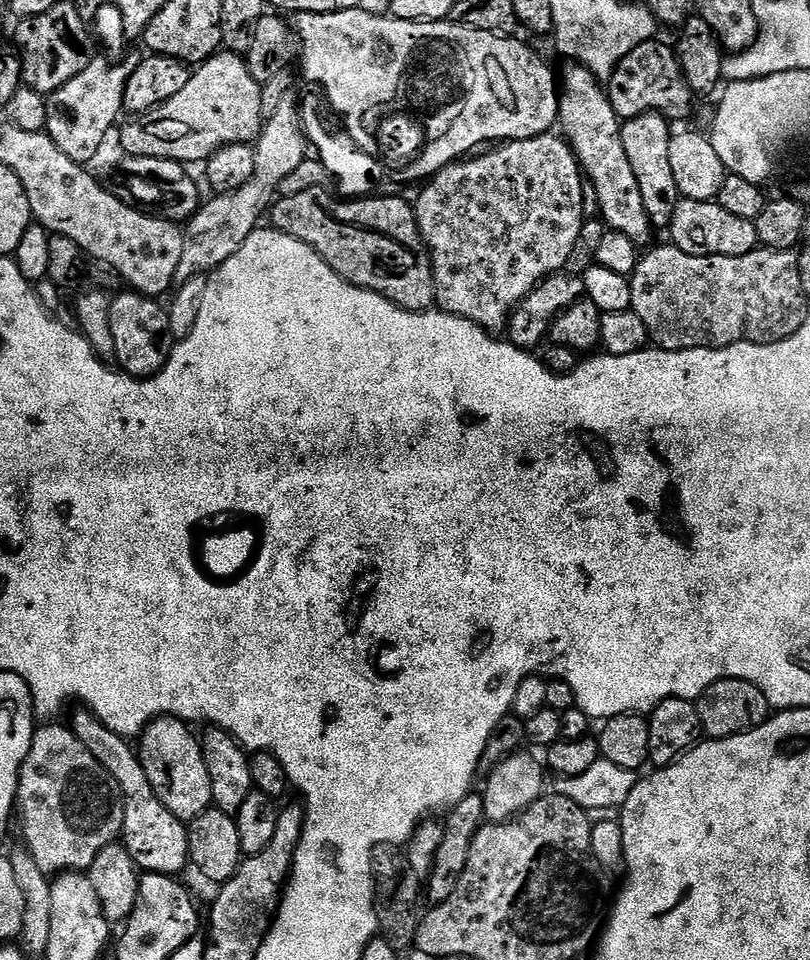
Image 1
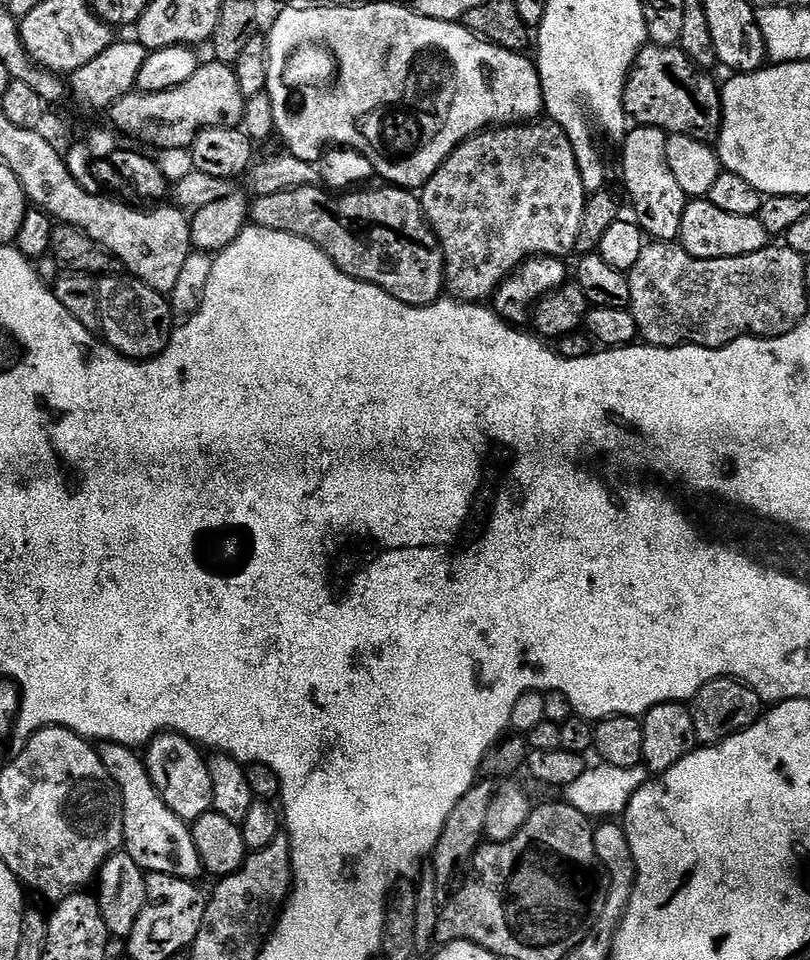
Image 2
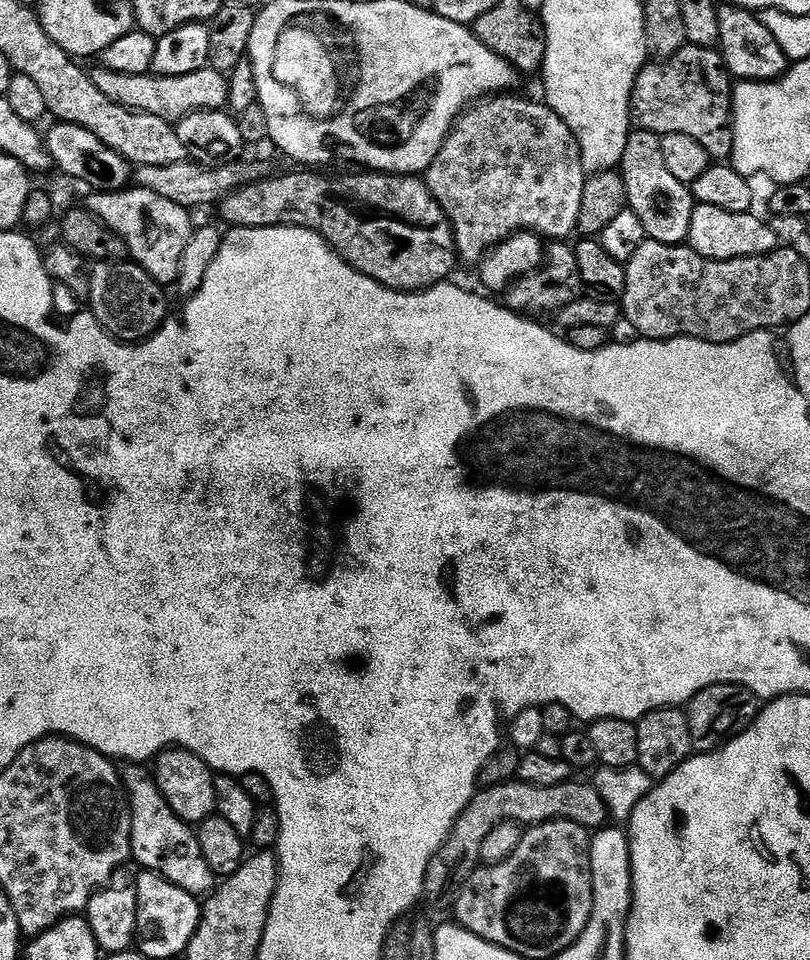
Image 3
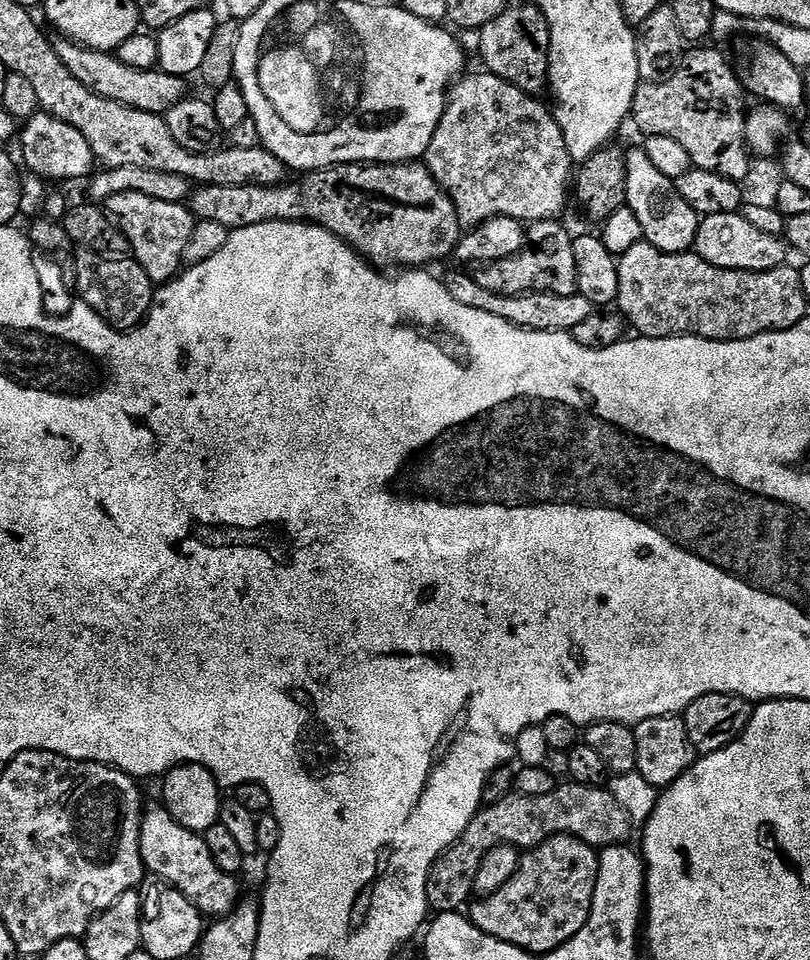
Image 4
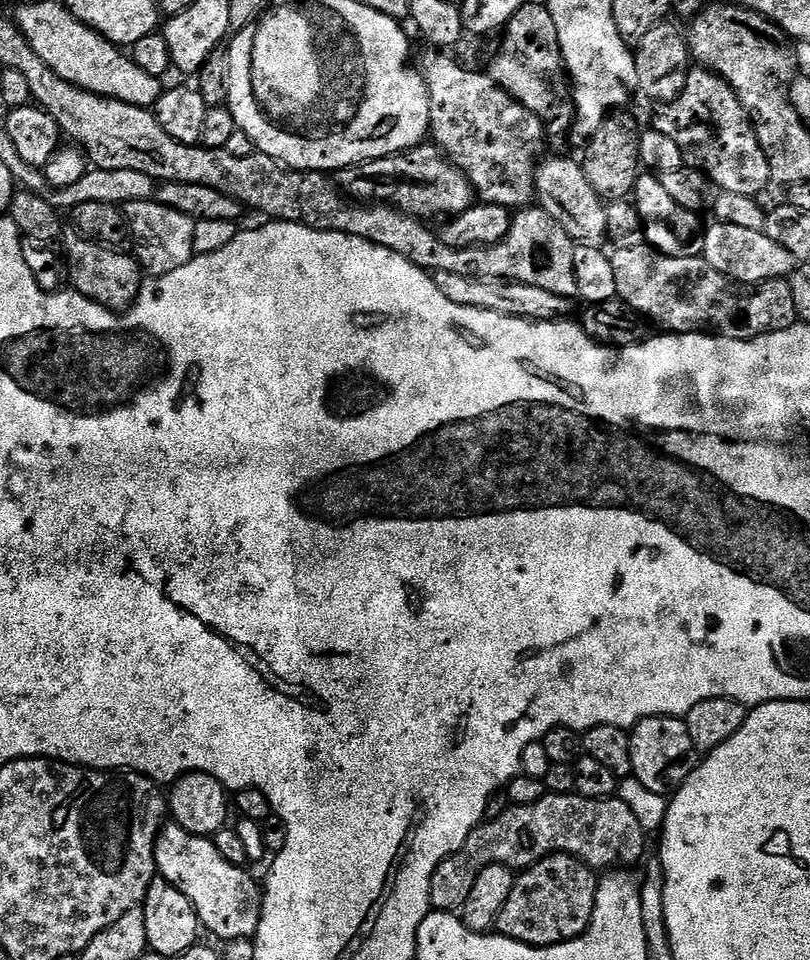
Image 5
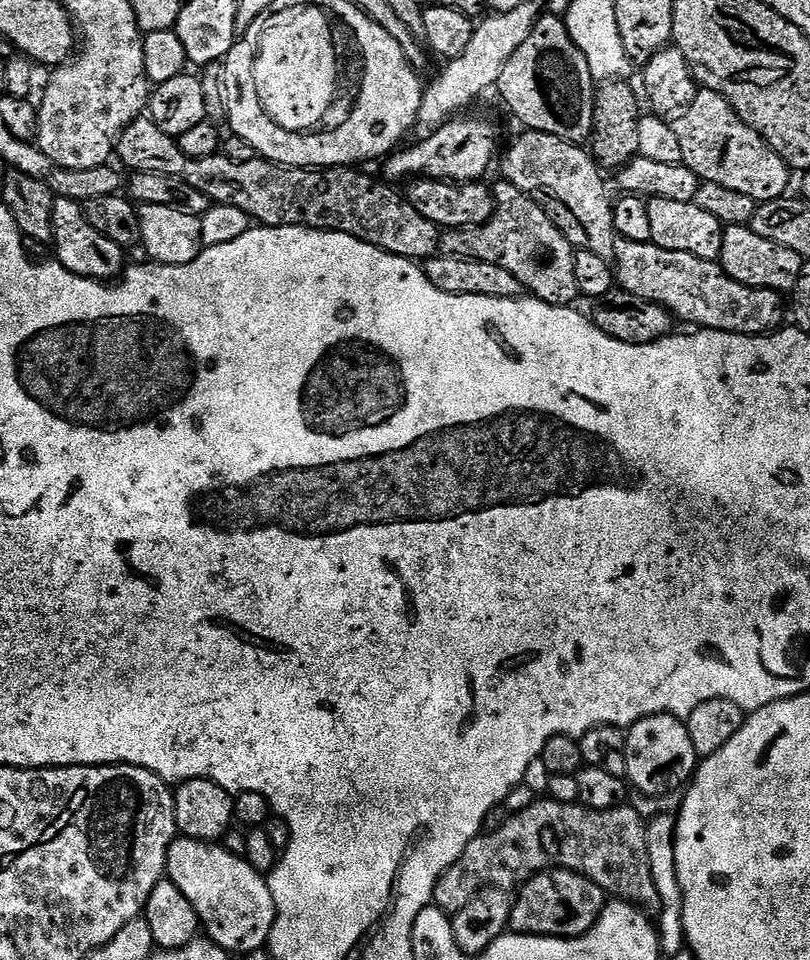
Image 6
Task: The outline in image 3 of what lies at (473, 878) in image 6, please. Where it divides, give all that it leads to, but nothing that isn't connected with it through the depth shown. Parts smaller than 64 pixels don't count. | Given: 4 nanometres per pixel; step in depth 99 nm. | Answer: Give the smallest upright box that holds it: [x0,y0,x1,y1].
[423,782,609,909]

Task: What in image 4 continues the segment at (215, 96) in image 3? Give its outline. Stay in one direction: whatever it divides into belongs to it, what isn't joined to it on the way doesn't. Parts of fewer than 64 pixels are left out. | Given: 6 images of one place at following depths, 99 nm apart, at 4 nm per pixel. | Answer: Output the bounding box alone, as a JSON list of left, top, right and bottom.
[54,39,189,116]

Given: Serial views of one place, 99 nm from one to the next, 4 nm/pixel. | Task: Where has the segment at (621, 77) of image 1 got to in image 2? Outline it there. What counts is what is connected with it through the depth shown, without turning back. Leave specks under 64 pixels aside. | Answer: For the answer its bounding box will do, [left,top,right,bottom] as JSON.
[624,43,722,142]

